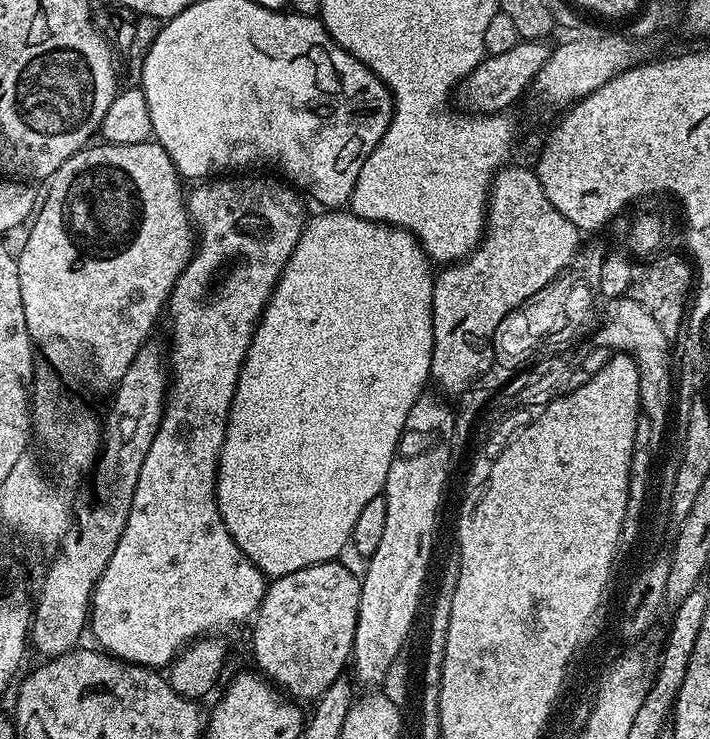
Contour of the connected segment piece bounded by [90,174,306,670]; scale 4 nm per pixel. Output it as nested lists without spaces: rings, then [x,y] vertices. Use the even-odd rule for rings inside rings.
[[[244,174],[239,178],[212,178],[207,182],[193,183],[192,189],[190,187],[187,189],[188,215],[192,217],[195,227],[198,229],[198,243],[188,260],[188,265],[176,279],[176,284],[168,296],[166,305],[166,320],[168,316],[168,328],[172,331],[172,356],[170,352],[170,387],[168,398],[164,402],[164,417],[158,426],[158,434],[154,434],[154,442],[150,442],[150,450],[146,453],[146,462],[142,462],[142,470],[138,474],[138,486],[134,490],[132,509],[126,518],[126,526],[118,538],[114,554],[110,554],[110,562],[106,566],[106,570],[102,570],[96,588],[92,592],[90,636],[92,632],[93,638],[97,640],[95,643],[108,655],[116,656],[120,660],[128,660],[132,664],[140,664],[143,668],[167,669],[172,661],[193,641],[201,637],[220,634],[223,628],[228,628],[231,624],[240,624],[243,620],[245,622],[251,621],[255,617],[256,611],[260,609],[260,603],[264,597],[266,587],[264,573],[258,570],[258,566],[254,566],[254,562],[250,562],[250,558],[246,554],[242,554],[242,550],[238,550],[238,546],[232,541],[222,522],[222,514],[218,510],[218,502],[216,501],[216,467],[220,461],[220,451],[226,434],[234,390],[238,384],[238,374],[244,365],[256,324],[268,304],[268,299],[272,297],[272,291],[280,277],[280,271],[290,258],[294,246],[298,246],[298,238],[304,233],[306,215],[304,216],[304,204],[299,200],[301,197],[295,187],[289,186],[279,179],[276,179],[277,181],[267,180],[264,177],[267,175],[264,174],[256,174],[260,176],[248,175],[252,174]]]

